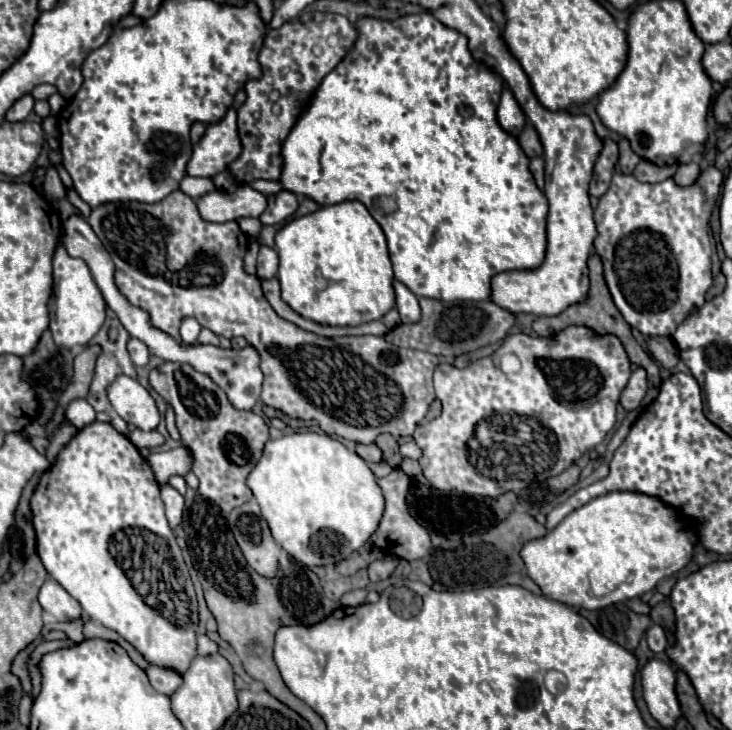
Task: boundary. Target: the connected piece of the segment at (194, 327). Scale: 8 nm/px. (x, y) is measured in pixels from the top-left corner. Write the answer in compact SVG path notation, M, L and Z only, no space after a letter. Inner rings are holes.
M192 317L184 319L182 325L180 325L180 337L182 337L182 341L184 341L184 343L194 343L194 341L198 339L200 329L202 329L202 327L200 327L200 323L198 323L196 319L192 319Z

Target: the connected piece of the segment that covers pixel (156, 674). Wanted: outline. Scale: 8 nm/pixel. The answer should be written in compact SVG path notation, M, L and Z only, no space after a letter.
M150 665L146 669L146 675L150 679L150 685L162 695L172 695L182 683L182 677L176 671L162 669L162 667L156 667L156 665Z

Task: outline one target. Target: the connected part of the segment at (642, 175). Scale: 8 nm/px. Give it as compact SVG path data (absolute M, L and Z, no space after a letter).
M640 161L636 165L636 171L634 171L634 177L642 183L660 183L664 179L670 179L676 171L676 165L666 165L666 167L658 167L650 161Z

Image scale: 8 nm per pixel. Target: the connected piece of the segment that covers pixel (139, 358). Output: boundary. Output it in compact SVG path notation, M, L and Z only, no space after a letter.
M130 339L130 343L128 343L128 353L130 353L134 365L138 365L138 367L148 365L148 361L150 361L148 347L146 347L144 343L140 343L138 339Z

